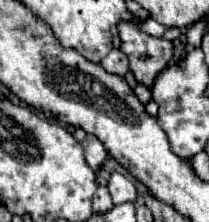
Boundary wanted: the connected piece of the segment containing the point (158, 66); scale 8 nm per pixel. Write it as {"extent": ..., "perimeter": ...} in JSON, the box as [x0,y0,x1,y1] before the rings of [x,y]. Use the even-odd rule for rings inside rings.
{"extent":[117,21,173,87],"perimeter":[[[121,21],[117,27],[121,35],[121,51],[129,59],[131,73],[141,85],[153,87],[155,77],[173,59],[173,43],[139,31],[133,21]]]}

